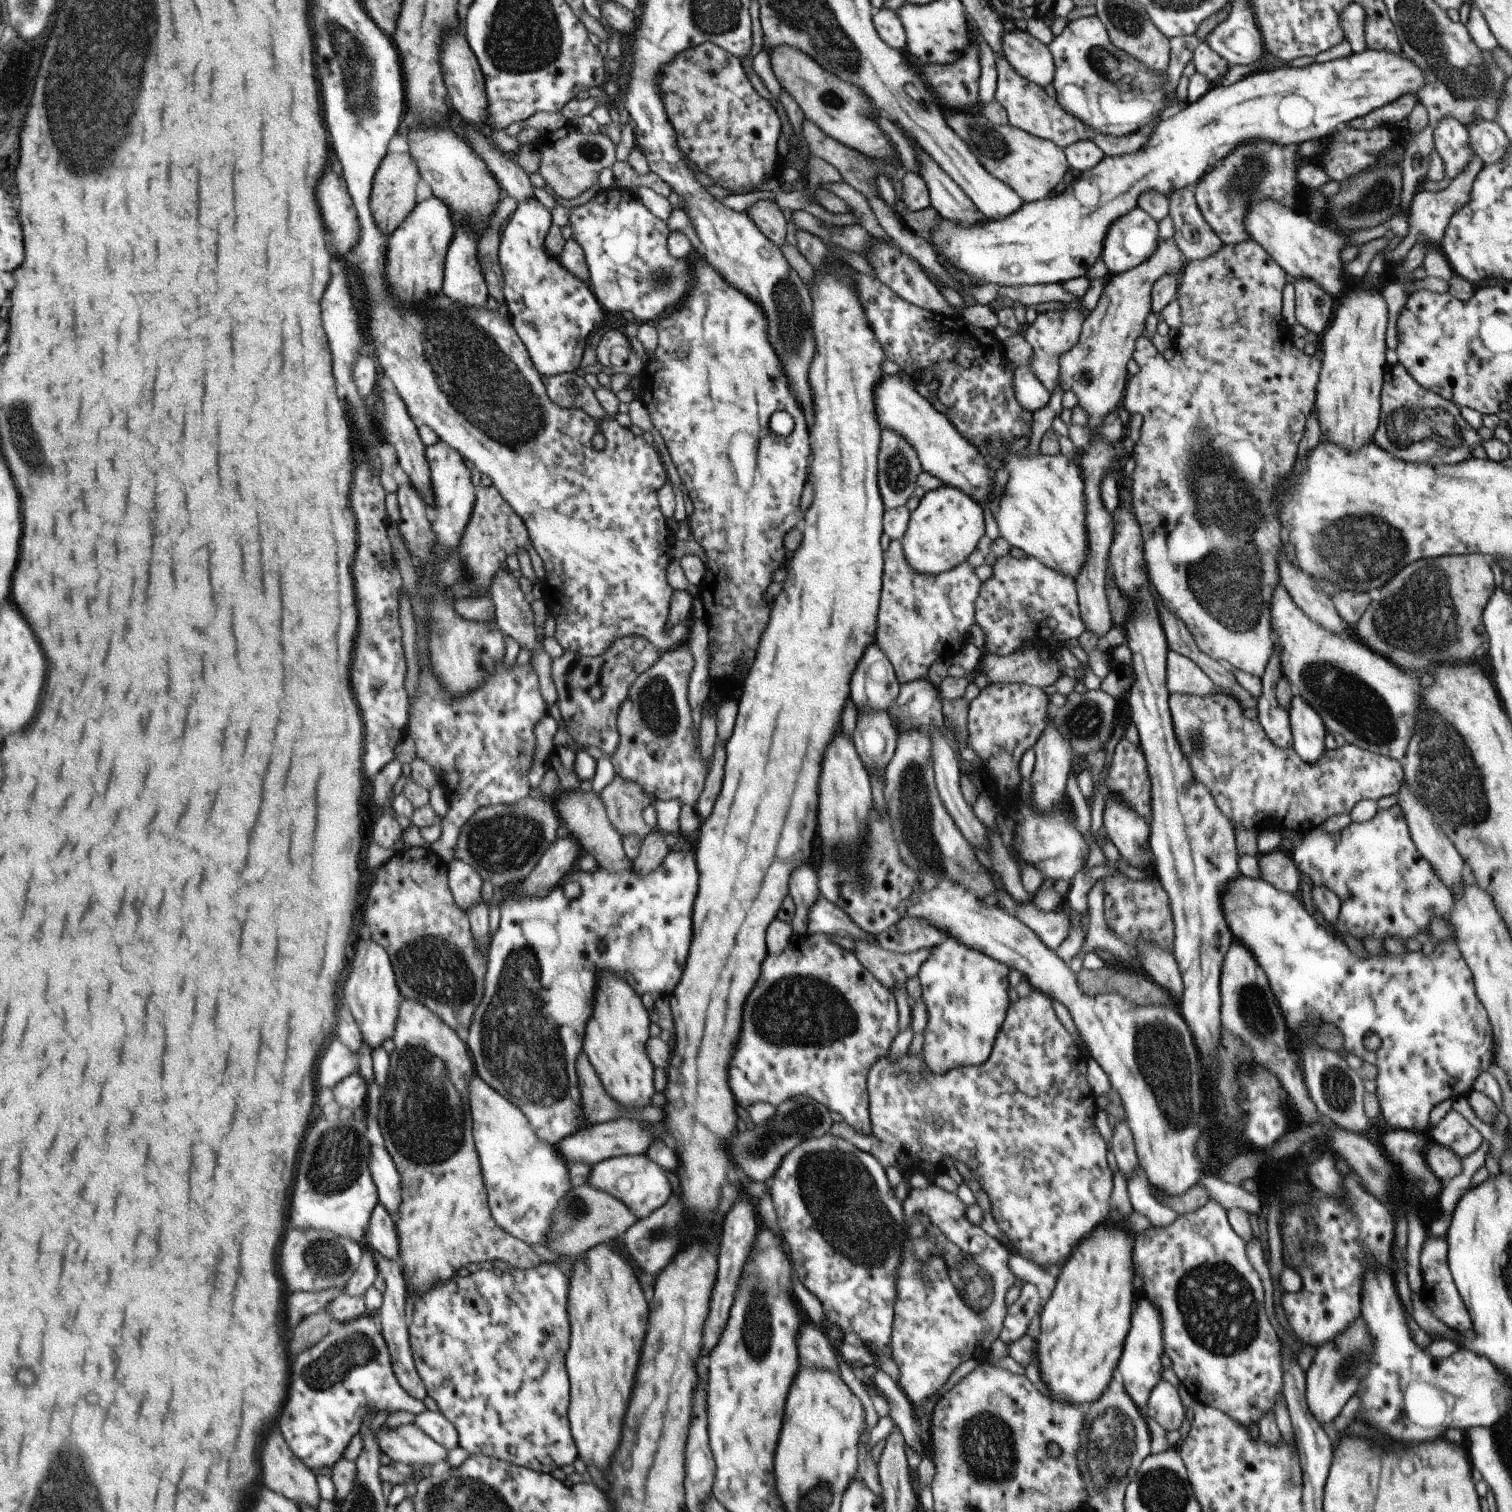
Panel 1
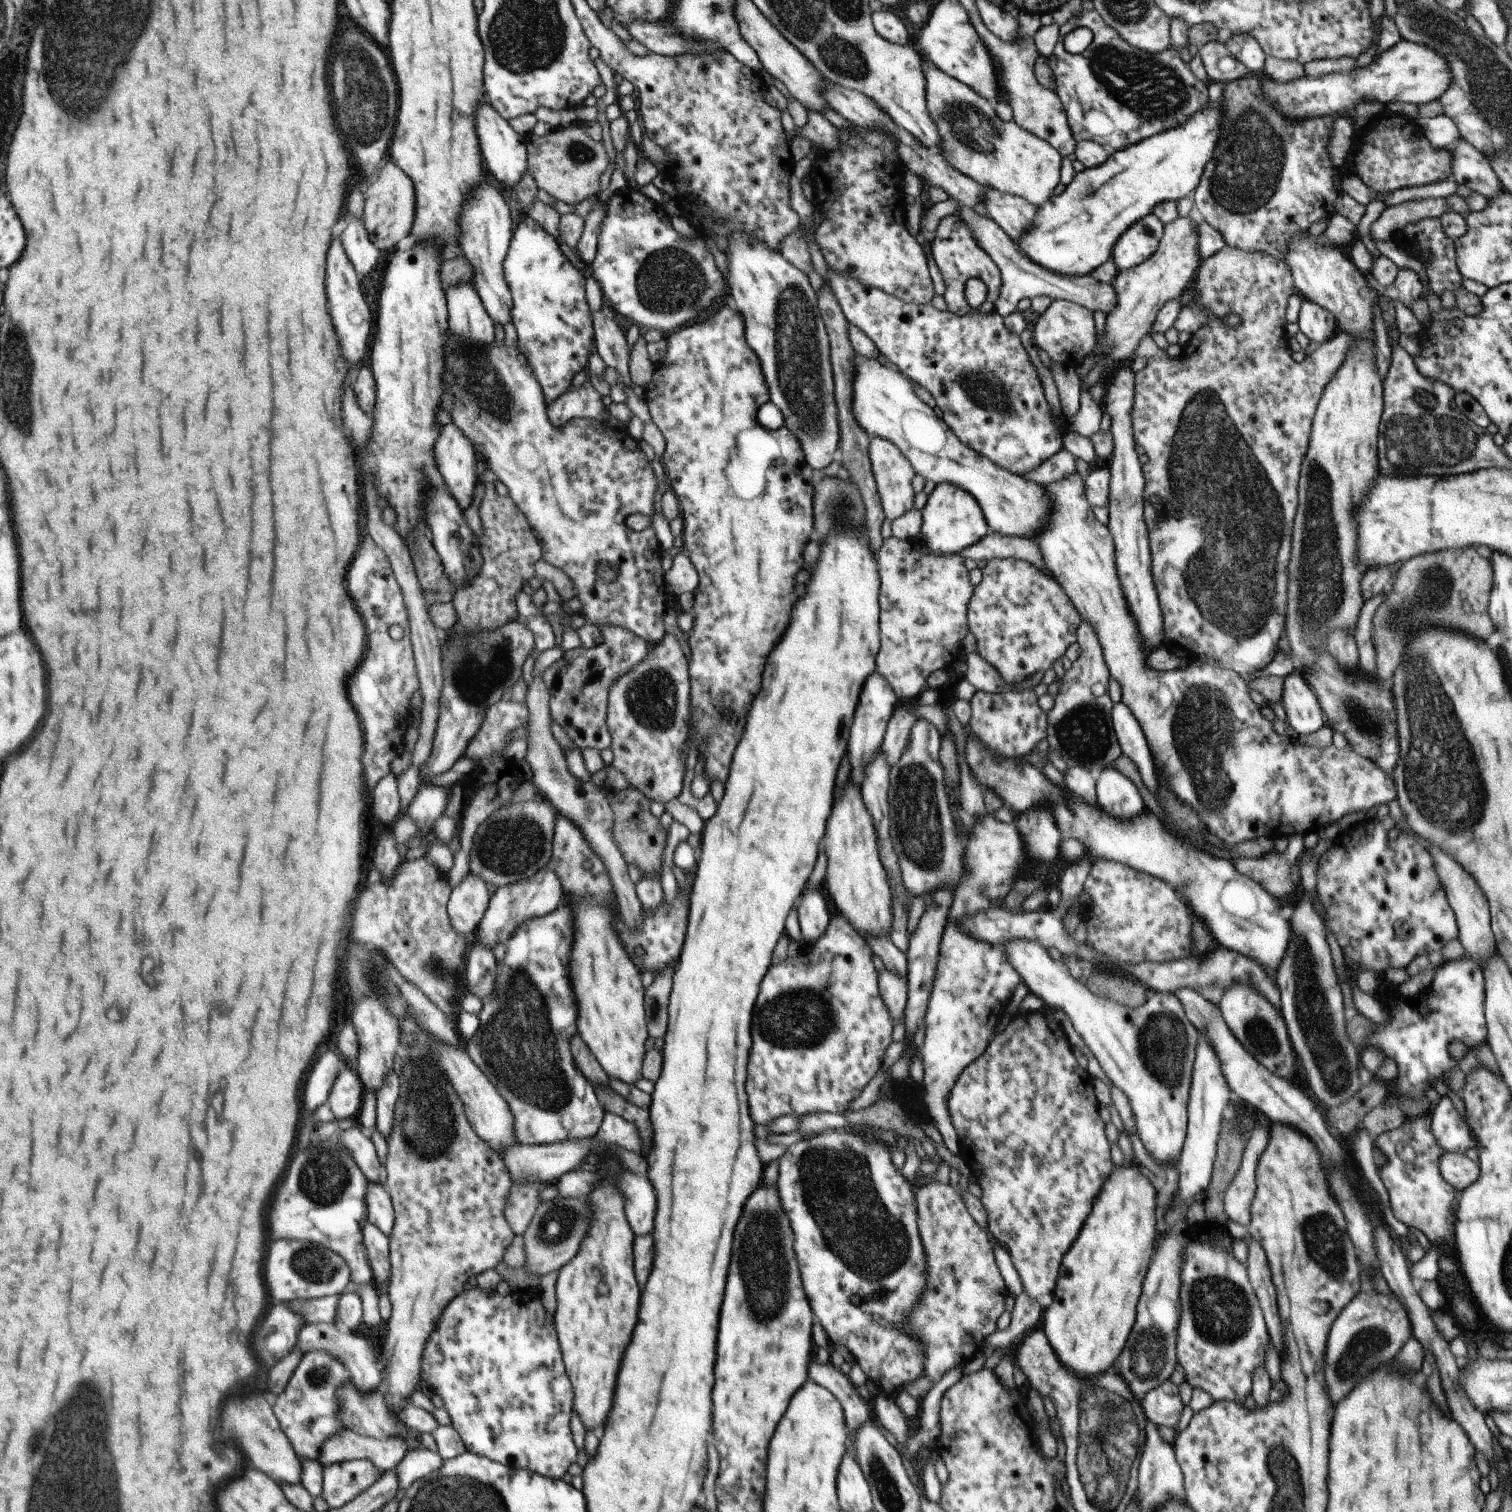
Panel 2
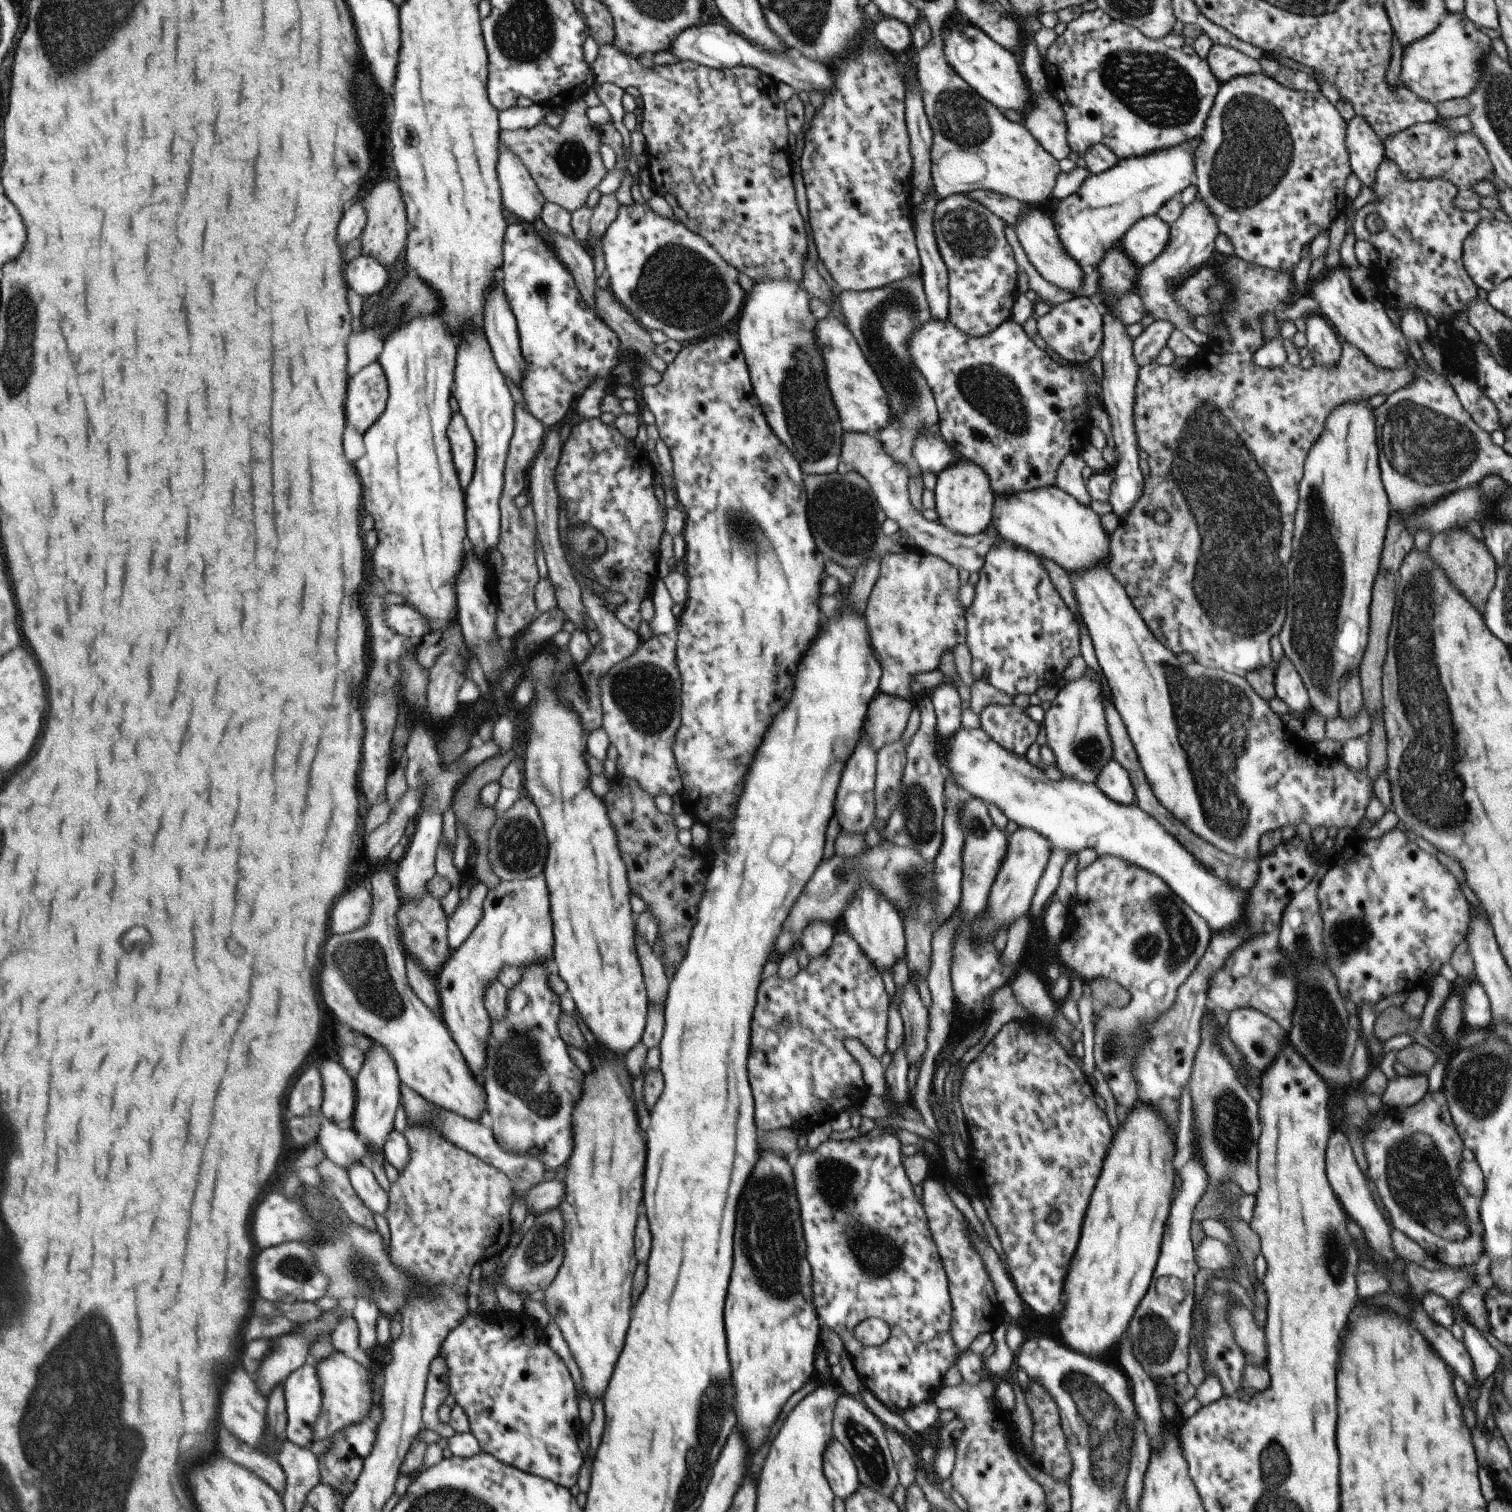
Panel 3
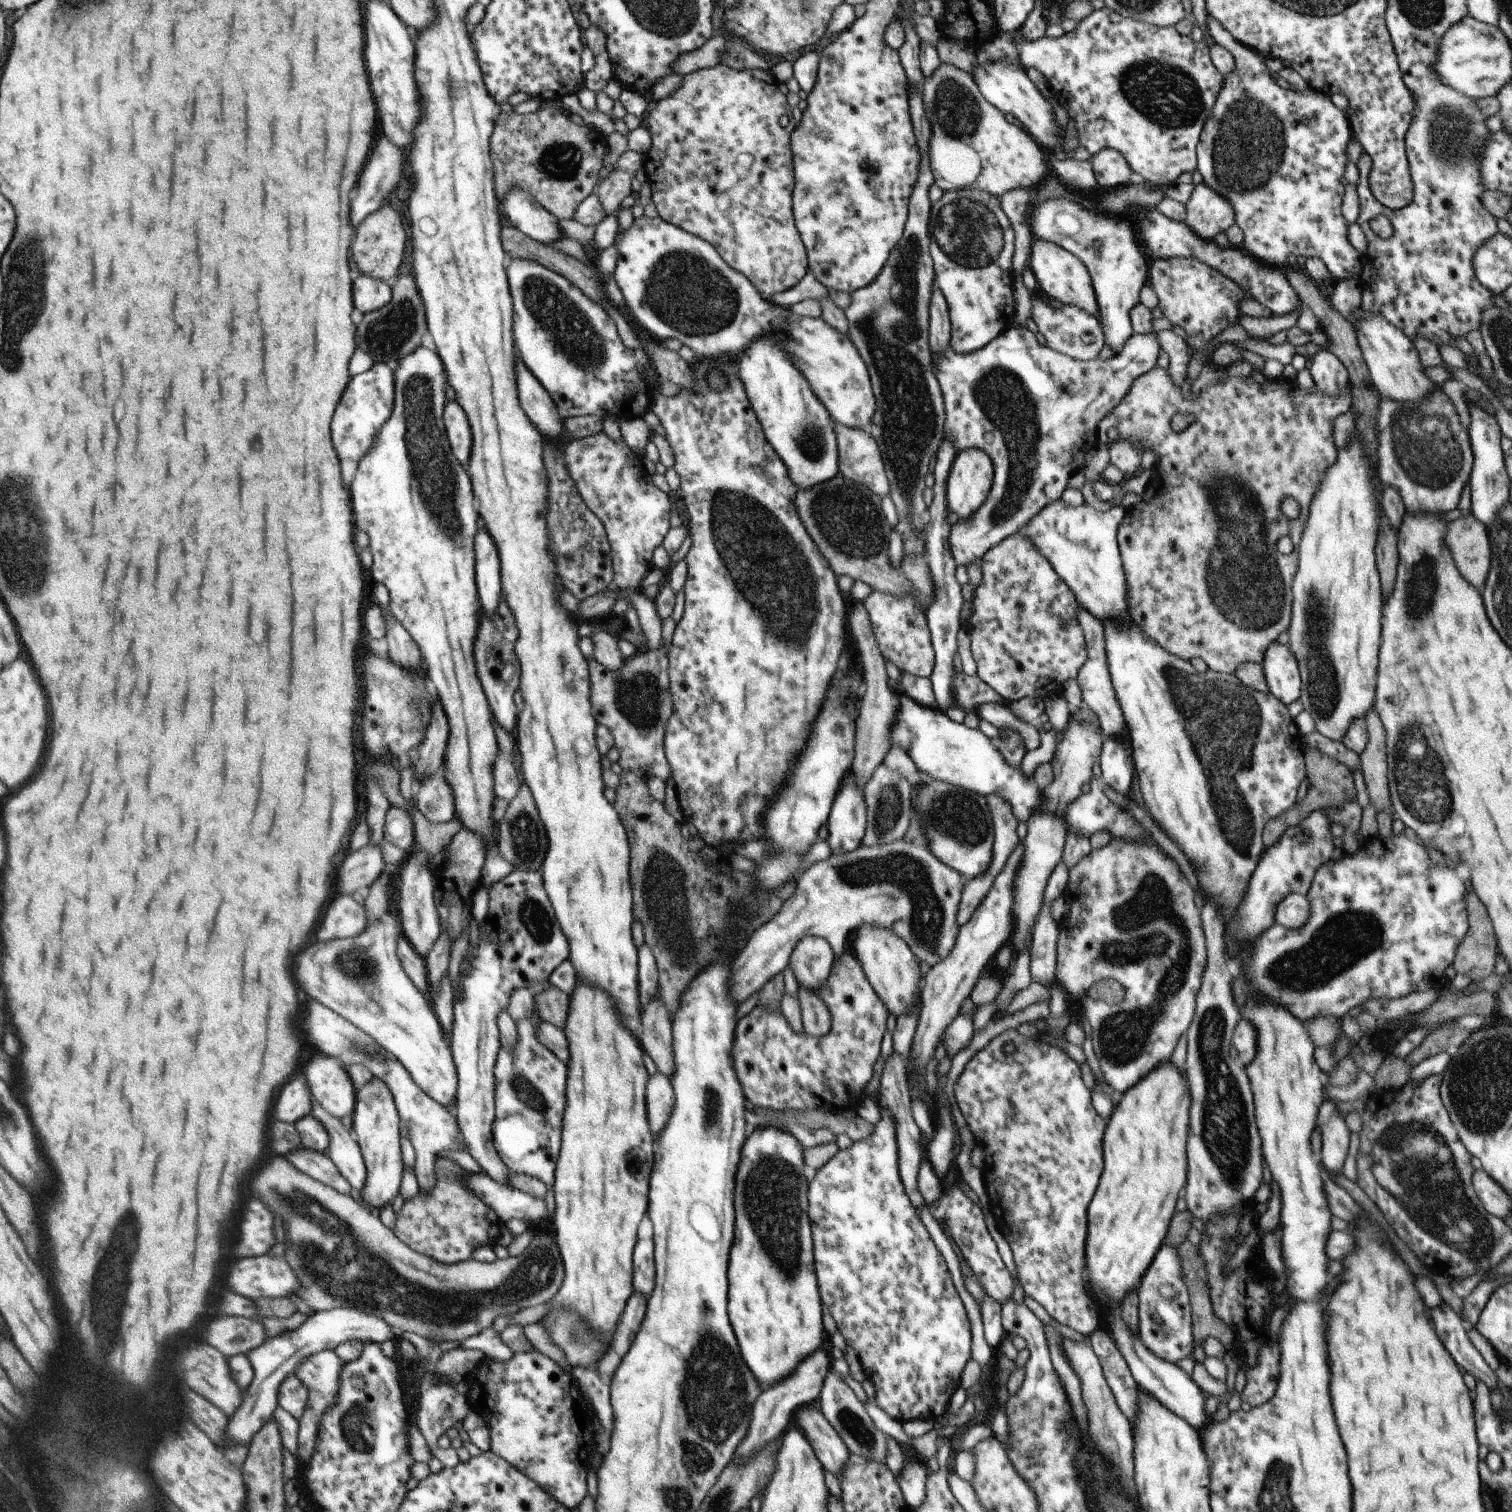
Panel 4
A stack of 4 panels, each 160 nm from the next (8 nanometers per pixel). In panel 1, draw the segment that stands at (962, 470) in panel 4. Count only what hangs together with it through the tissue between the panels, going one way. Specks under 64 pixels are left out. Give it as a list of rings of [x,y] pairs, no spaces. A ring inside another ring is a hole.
[[[943,485],[919,499],[904,531],[900,543],[907,566],[912,572],[933,576],[955,568],[976,550],[977,541],[985,532],[983,512],[967,494]]]

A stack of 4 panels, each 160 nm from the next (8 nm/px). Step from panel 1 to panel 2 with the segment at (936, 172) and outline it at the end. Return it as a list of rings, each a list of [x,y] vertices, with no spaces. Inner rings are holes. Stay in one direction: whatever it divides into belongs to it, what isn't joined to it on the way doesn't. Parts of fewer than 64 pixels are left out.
[[[958,204],[956,214],[971,231],[976,243],[991,257],[997,265],[1001,277],[999,296],[994,302],[993,312],[1000,317],[1006,317],[1016,310],[1017,303],[1021,299],[1031,299],[1034,296],[1048,296],[1052,301],[1065,299],[1072,303],[1080,304],[1093,313],[1099,312],[1107,315],[1116,305],[1116,294],[1109,283],[1093,280],[1086,275],[1062,275],[1043,268],[1033,262],[991,219],[978,216],[969,207]]]

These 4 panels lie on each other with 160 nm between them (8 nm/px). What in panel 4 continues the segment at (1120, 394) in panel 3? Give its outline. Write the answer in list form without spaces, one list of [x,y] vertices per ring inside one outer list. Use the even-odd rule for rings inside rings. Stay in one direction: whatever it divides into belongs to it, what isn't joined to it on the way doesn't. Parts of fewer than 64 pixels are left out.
[[[1053,199],[1029,206],[1028,225],[1033,238],[1055,243],[1081,261],[1095,293],[1104,344],[1115,352],[1120,350],[1134,333],[1128,312],[1138,303],[1139,289],[1147,284],[1148,278],[1145,256],[1138,246],[1135,222],[1129,217],[1103,215],[1065,199]]]

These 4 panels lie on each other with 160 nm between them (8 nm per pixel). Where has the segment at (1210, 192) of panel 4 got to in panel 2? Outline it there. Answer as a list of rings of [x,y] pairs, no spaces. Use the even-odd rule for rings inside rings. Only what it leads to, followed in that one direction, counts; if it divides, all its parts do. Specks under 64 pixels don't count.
[[[1189,216],[1177,217],[1164,225],[1163,234],[1157,248],[1147,260],[1133,268],[1121,269],[1115,275],[1111,286],[1116,294],[1116,305],[1105,319],[1104,331],[1097,335],[1096,344],[1091,352],[1094,365],[1104,357],[1105,348],[1112,347],[1106,356],[1101,379],[1106,382],[1109,372],[1129,363],[1134,357],[1134,349],[1145,334],[1150,332],[1151,323],[1155,320],[1159,309],[1167,302],[1176,300],[1185,292],[1194,280],[1197,267],[1201,262],[1198,255],[1198,226]]]

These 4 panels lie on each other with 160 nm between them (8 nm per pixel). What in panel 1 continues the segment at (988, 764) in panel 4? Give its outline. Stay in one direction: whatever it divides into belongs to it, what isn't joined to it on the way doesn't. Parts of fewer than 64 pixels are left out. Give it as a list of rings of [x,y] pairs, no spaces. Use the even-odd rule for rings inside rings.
[[[1237,876],[1233,882],[1227,884],[1223,898],[1221,898],[1221,910],[1223,910],[1223,920],[1227,924],[1227,928],[1231,928],[1231,934],[1235,936],[1237,942],[1241,942],[1253,956],[1253,960],[1259,964],[1259,968],[1263,968],[1263,974],[1267,978],[1267,984],[1276,998],[1285,1028],[1291,1032],[1298,1033],[1303,1024],[1315,1024],[1318,1026],[1322,1022],[1334,1024],[1342,1038],[1342,1049],[1346,1054],[1355,1054],[1363,1062],[1367,1062],[1376,1067],[1377,1074],[1375,1077],[1375,1093],[1377,1102],[1380,1106],[1380,1116],[1383,1121],[1395,1130],[1410,1130],[1421,1132],[1428,1132],[1429,1126],[1427,1117],[1431,1108],[1435,1104],[1439,1104],[1442,1100],[1453,1100],[1456,1096],[1464,1096],[1471,1090],[1471,1083],[1473,1079],[1481,1072],[1485,1071],[1487,1066],[1493,1062],[1492,1060],[1492,1032],[1485,1009],[1479,1002],[1474,989],[1474,982],[1471,971],[1467,963],[1463,960],[1457,945],[1453,939],[1434,944],[1434,951],[1429,956],[1423,956],[1420,952],[1410,953],[1406,950],[1405,954],[1401,956],[1383,954],[1379,956],[1367,955],[1363,958],[1353,956],[1347,946],[1343,944],[1341,936],[1336,934],[1329,934],[1327,930],[1319,925],[1313,916],[1309,915],[1302,906],[1302,902],[1297,895],[1290,895],[1287,893],[1275,890],[1273,886],[1266,883],[1263,879],[1253,879]],[[1371,1032],[1377,1034],[1380,1039],[1380,1045],[1376,1050],[1367,1050],[1362,1041],[1366,1033]]]

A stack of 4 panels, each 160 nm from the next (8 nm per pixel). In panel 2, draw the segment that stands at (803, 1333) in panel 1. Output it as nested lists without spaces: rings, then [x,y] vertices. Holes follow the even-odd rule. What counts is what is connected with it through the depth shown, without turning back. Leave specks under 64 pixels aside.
[[[829,1361],[822,1366],[811,1362],[809,1380],[826,1388],[840,1402],[849,1432],[873,1417],[871,1406],[858,1395],[849,1378],[835,1370]]]

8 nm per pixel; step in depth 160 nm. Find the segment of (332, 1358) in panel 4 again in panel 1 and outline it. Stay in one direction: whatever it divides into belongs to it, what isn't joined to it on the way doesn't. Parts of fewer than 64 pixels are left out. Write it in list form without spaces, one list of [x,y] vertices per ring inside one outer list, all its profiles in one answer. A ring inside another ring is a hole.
[[[415,1423],[397,1428],[381,1426],[376,1432],[381,1452],[417,1468],[445,1465],[448,1450],[423,1432]]]

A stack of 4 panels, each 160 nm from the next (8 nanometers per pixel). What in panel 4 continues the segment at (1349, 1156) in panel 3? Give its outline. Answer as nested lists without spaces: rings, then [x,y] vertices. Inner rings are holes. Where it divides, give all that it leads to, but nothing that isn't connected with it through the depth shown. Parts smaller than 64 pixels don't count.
[[[1325,1099],[1320,1104],[1316,1114],[1316,1123],[1321,1141],[1321,1162],[1327,1170],[1339,1172],[1341,1170],[1347,1144],[1349,1144],[1349,1130],[1345,1125],[1345,1116],[1337,1108],[1335,1102]]]

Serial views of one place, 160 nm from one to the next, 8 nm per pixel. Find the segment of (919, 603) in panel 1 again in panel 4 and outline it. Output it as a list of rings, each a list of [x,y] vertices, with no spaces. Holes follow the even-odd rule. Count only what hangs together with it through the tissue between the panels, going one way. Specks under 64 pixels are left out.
[[[871,591],[862,603],[867,613],[872,635],[883,660],[894,664],[899,672],[907,671],[911,676],[925,677],[932,673],[930,632],[927,626],[925,609],[913,604],[910,597],[894,597],[885,593]]]

